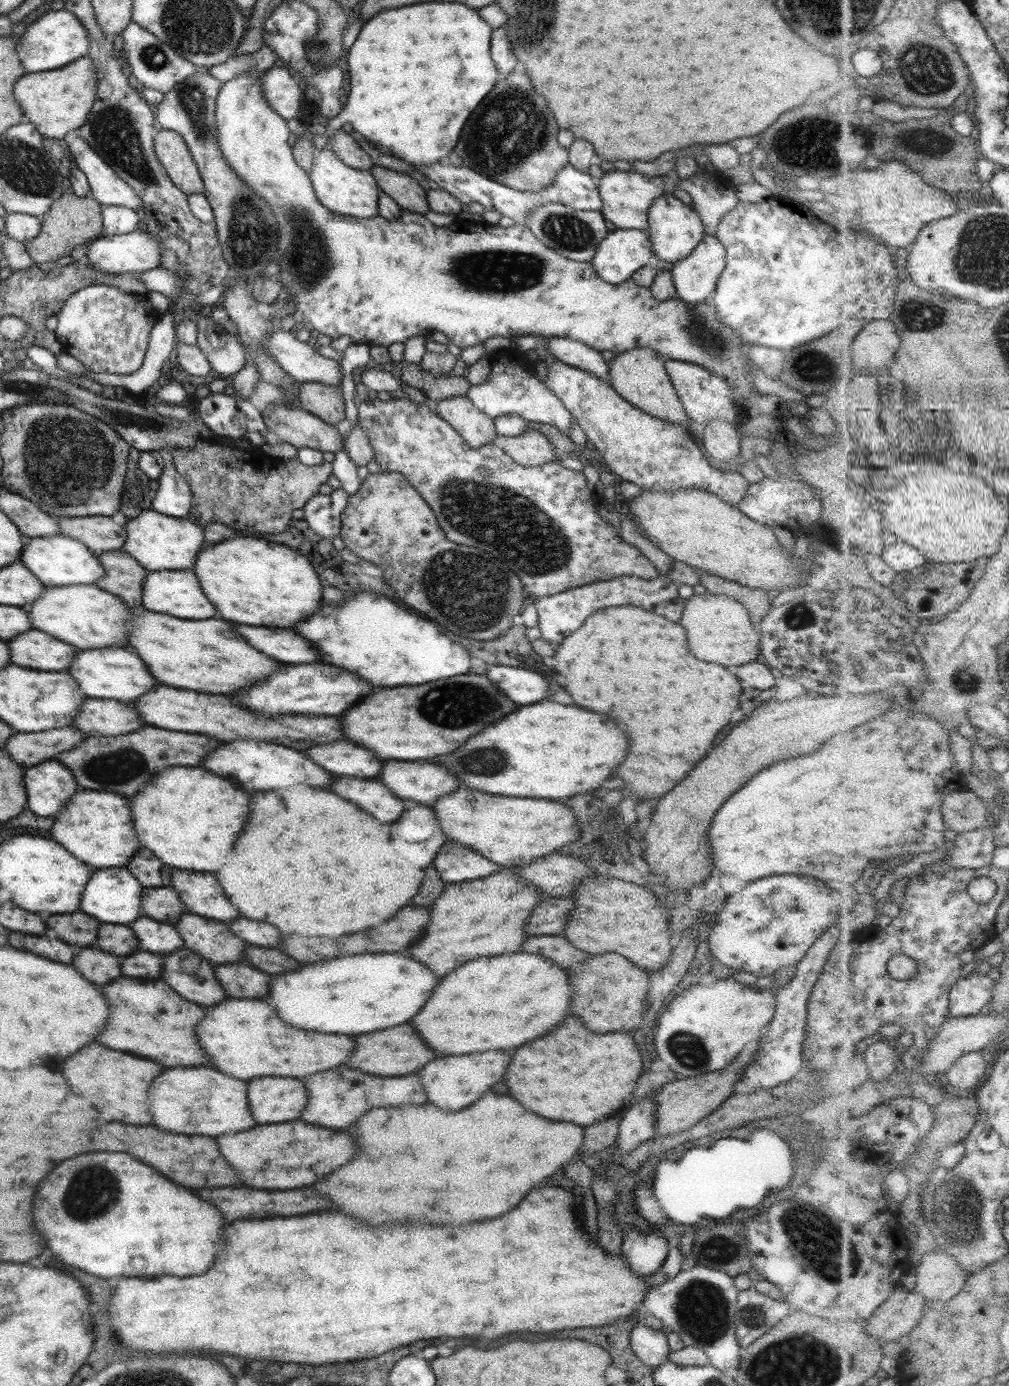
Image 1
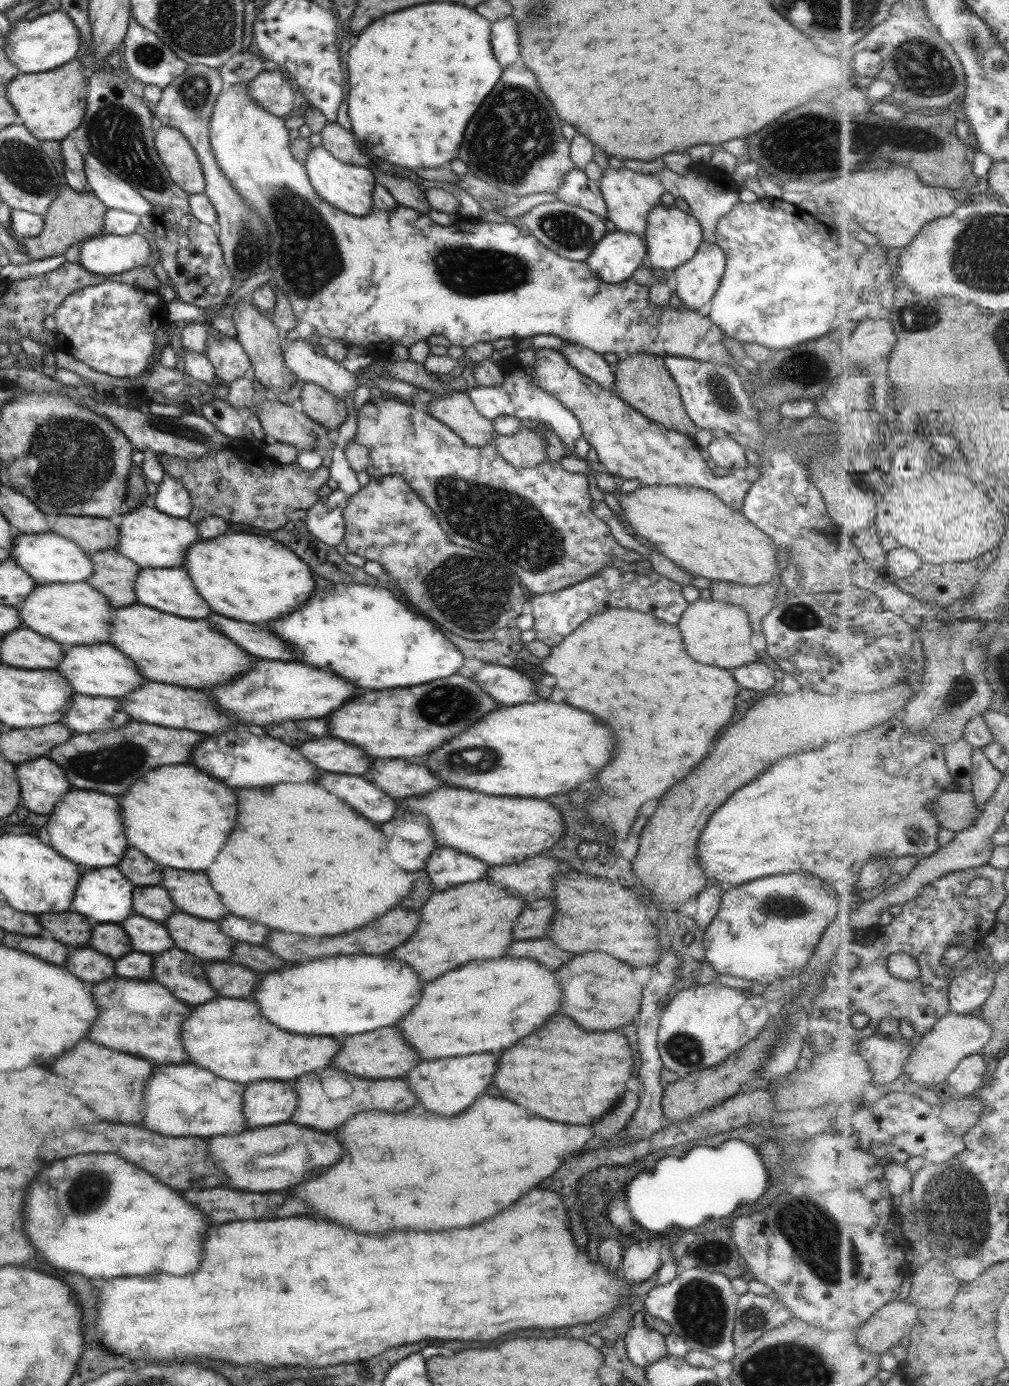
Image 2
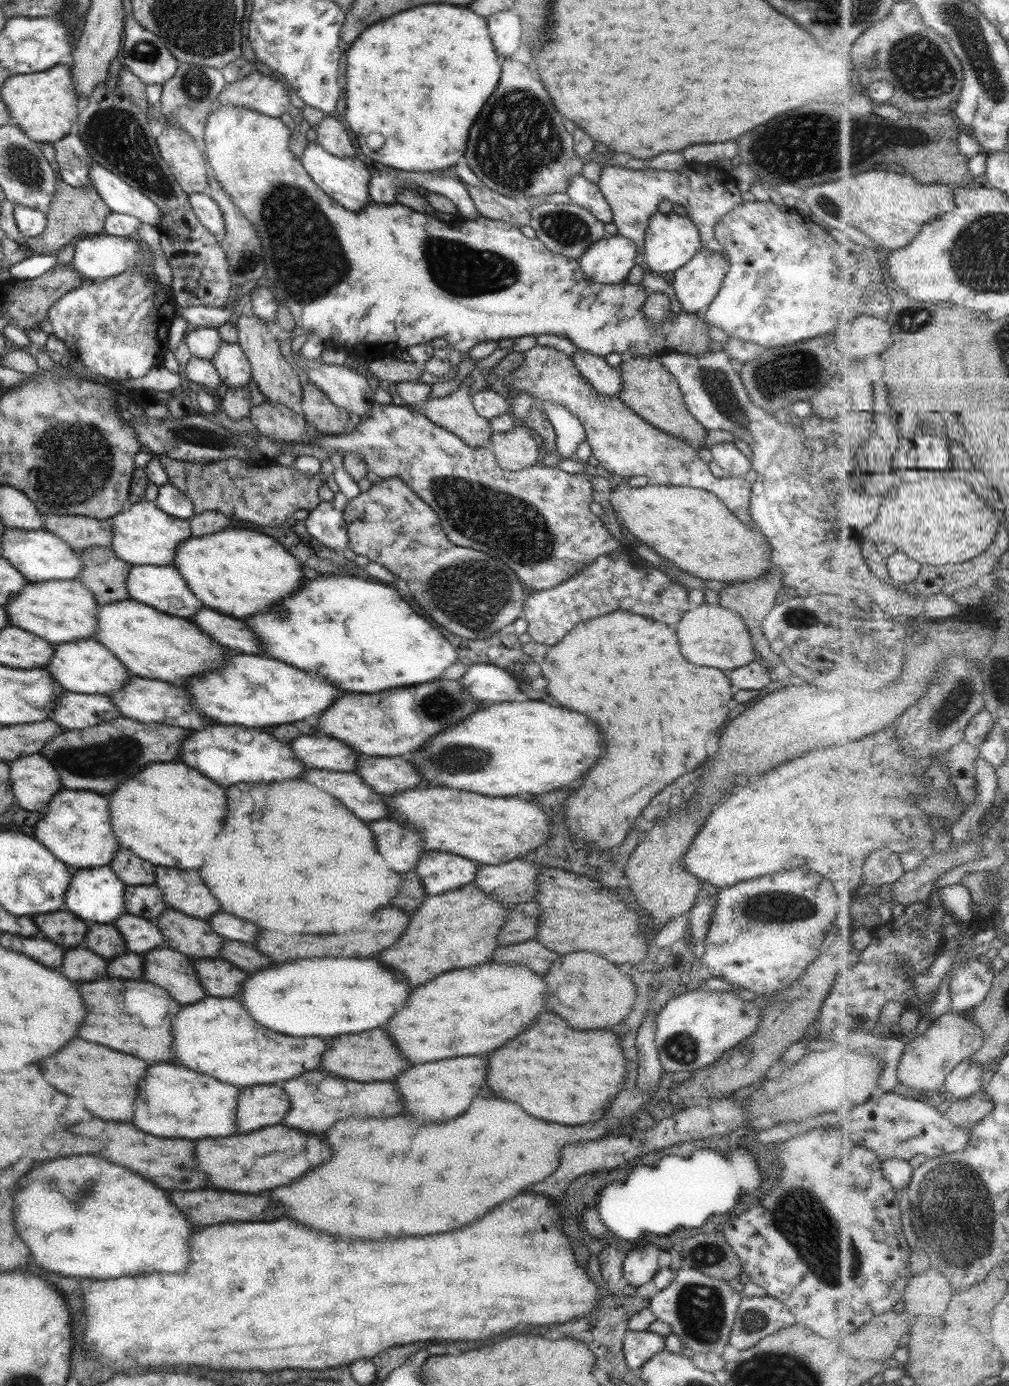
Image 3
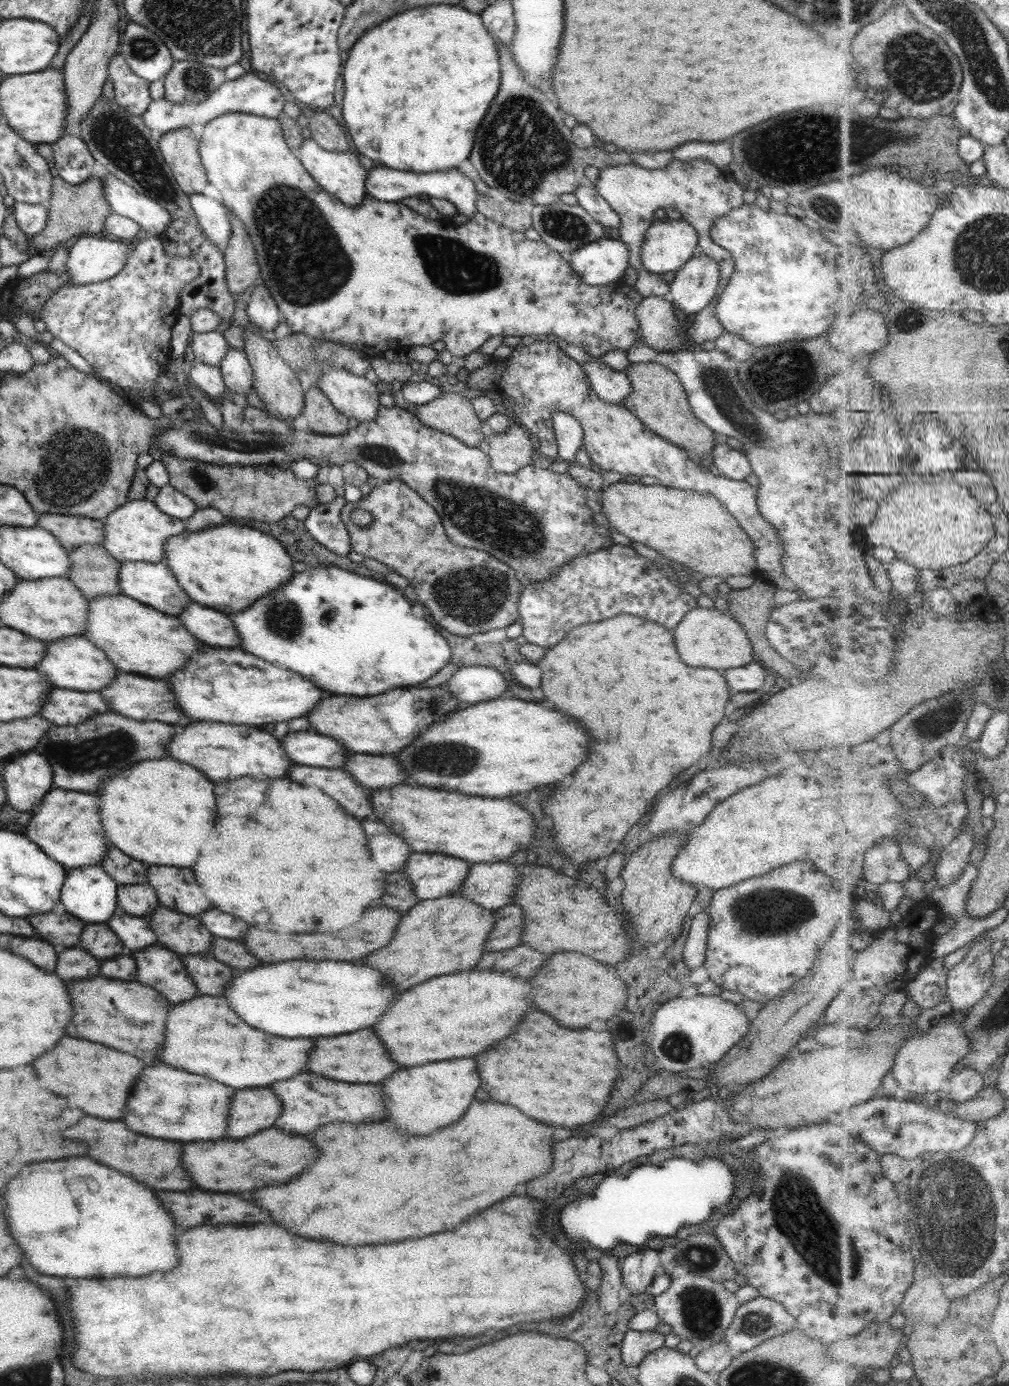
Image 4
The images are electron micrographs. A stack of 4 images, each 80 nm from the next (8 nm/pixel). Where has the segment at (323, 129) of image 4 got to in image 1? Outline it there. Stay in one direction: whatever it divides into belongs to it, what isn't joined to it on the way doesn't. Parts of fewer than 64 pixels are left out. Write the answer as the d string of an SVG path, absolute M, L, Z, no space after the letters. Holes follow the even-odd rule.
M341 129L327 137L327 141L326 148L333 151L345 166L359 171L369 171L374 165L369 155L355 143L351 135Z

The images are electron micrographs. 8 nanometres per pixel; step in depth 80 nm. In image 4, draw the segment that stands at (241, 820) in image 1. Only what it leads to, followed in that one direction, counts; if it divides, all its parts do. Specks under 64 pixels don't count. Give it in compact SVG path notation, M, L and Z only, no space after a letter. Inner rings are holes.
M143 760L109 778L97 792L105 838L144 865L191 866L215 824L215 794L195 768L169 760Z

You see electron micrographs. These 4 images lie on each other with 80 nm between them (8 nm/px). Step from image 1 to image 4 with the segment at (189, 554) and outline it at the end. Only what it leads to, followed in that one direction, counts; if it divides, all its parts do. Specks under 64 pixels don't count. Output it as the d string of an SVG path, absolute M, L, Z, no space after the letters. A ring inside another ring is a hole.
M131 500L124 503L123 506L112 510L105 520L103 520L104 541L101 546L107 550L111 557L119 562L160 562L163 559L163 544L167 539L185 532L183 522L175 520L175 518L167 517L156 506L154 501Z

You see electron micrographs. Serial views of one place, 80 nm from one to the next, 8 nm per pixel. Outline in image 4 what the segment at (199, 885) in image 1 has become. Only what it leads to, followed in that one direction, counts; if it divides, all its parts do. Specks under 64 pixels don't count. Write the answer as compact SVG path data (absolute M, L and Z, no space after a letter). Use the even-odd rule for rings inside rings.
M146 865L146 875L146 883L155 891L161 906L167 909L197 918L213 908L211 902L203 898L189 868Z

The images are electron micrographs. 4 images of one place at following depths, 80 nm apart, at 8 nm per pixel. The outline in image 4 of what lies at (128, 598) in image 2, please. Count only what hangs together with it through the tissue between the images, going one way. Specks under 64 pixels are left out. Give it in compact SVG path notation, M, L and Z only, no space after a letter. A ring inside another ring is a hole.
M85 544L67 551L70 560L70 570L66 577L73 586L89 601L97 596L115 596L121 593L117 586L120 562L111 557L101 545Z

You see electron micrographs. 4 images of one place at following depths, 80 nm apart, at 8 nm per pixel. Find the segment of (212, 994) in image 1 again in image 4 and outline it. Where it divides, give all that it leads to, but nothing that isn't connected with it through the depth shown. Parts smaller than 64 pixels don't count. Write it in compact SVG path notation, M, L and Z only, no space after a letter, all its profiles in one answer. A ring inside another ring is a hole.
M157 944L128 954L136 962L136 981L156 990L171 1005L191 1000L199 994L185 970L183 956Z

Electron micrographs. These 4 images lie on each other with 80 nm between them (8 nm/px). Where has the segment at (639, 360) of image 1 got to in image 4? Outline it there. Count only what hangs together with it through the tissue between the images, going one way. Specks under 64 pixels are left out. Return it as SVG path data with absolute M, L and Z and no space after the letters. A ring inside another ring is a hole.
M641 361L627 365L624 370L631 390L622 400L622 405L632 412L651 432L685 449L700 459L710 453L715 444L713 432L709 430L691 411L679 379L664 366L651 361Z

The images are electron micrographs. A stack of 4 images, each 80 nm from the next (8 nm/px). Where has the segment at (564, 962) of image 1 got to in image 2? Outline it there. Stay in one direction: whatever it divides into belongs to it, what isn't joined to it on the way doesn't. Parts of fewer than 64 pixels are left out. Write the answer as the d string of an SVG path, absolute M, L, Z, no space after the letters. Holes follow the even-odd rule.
M527 939L513 941L503 957L533 959L549 968L557 970L561 964L567 962L574 954L559 948L551 939Z

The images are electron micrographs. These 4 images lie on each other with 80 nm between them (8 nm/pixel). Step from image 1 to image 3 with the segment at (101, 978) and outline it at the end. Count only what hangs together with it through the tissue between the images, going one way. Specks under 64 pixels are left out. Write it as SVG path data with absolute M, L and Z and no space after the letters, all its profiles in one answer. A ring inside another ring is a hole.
M81 946L81 948L71 947L61 964L61 974L69 980L83 980L89 982L104 977L109 961L97 956L94 952Z

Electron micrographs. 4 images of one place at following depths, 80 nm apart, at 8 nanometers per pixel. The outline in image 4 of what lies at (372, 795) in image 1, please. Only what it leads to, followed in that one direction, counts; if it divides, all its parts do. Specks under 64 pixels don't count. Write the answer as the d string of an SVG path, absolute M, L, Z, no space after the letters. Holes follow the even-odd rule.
M292 764L286 776L297 784L317 786L323 794L333 798L345 812L349 812L359 820L371 814L369 808L372 804L367 800L367 790L355 784L353 778L349 778L343 770L333 770L333 768L325 770L325 768Z

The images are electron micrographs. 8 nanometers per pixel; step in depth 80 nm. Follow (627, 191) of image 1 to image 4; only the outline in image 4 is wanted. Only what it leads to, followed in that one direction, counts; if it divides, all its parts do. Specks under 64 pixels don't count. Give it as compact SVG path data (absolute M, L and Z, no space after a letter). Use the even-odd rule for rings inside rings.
M674 159L669 166L655 170L645 170L645 168L635 165L633 162L607 167L599 171L599 178L597 178L593 187L598 196L606 200L606 203L619 217L619 240L626 244L629 253L629 266L637 271L637 278L633 287L642 297L649 295L666 297L670 289L667 276L647 272L640 261L640 246L647 227L654 220L653 212L657 208L674 208L681 213L683 220L695 229L698 234L697 251L706 254L719 265L720 281L714 299L703 310L695 313L695 318L687 329L687 336L690 342L698 345L703 341L715 341L725 331L719 321L715 319L712 308L716 303L718 294L723 290L723 287L727 284L727 279L731 276L733 263L731 254L711 240L709 229L728 210L737 208L744 203L741 187L733 180L729 172L719 170L708 160L703 159L687 161Z

